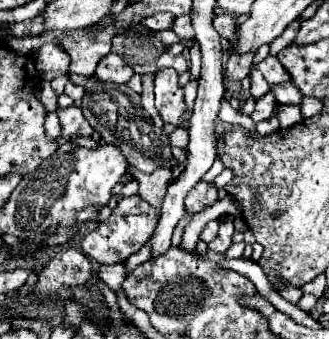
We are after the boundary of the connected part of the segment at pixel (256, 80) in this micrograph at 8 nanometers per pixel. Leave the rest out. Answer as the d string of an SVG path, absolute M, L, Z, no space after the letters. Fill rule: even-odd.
M252 70L252 74L250 74L250 78L252 78L252 86L250 86L250 94L254 96L254 98L262 98L268 90L270 90L270 86L268 86L268 82L264 82L264 76L258 72L258 70Z

